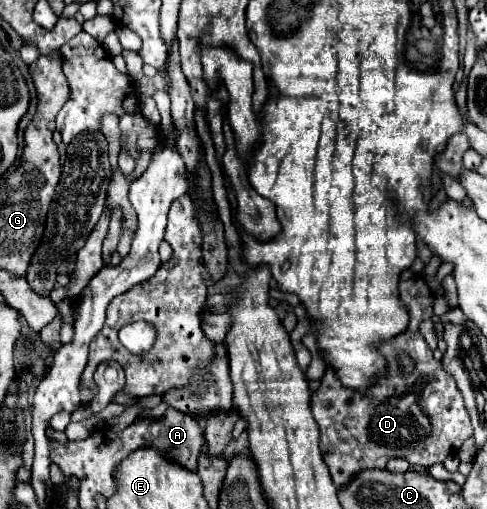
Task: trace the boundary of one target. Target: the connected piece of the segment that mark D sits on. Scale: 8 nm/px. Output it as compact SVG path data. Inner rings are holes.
M407 277L399 283L399 297L409 311L409 327L395 335L393 339L379 343L377 349L385 357L387 373L377 375L365 391L349 389L341 383L337 373L327 365L321 379L319 391L311 397L311 411L321 431L321 453L331 471L335 487L343 487L351 477L361 469L383 469L389 459L403 457L411 465L429 467L433 463L443 463L447 455L455 453L465 439L471 437L471 421L463 405L463 397L455 387L455 381L449 373L441 371L441 363L433 357L425 337L419 331L419 319L433 317L435 295L421 277ZM403 351L411 355L417 363L411 375L399 375L397 371L397 353ZM437 389L443 389L437 393ZM349 413L357 415L357 425L350 426Z

